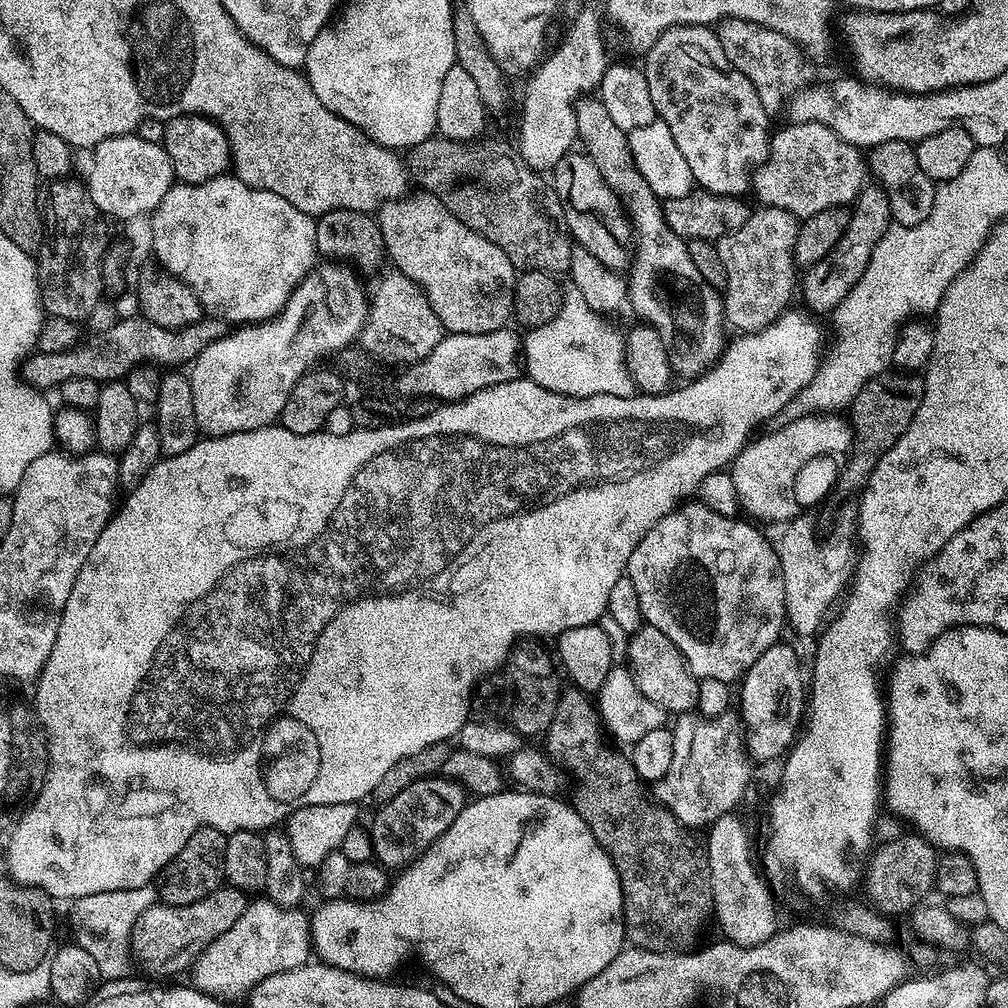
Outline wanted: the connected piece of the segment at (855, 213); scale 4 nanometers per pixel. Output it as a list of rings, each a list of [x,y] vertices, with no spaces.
[[[879,186],[861,188],[850,211],[852,213],[850,226],[846,226],[846,234],[842,234],[842,238],[838,238],[834,250],[830,250],[830,254],[826,254],[826,258],[822,258],[803,273],[802,292],[804,288],[805,304],[803,307],[809,313],[824,312],[824,314],[828,314],[840,305],[842,298],[846,298],[846,294],[850,294],[850,290],[858,282],[858,278],[862,278],[862,274],[866,274],[866,266],[870,266],[870,254],[874,254],[874,246],[878,246],[878,242],[885,236],[893,223],[890,202],[886,198],[884,189]]]

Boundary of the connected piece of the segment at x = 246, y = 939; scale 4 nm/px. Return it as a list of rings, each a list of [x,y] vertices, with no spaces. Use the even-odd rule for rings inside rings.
[[[267,898],[253,899],[246,906],[246,910],[242,910],[242,918],[238,918],[238,922],[234,922],[234,926],[226,930],[226,934],[218,934],[218,938],[214,938],[214,942],[210,942],[206,950],[202,950],[202,954],[190,969],[191,983],[199,992],[214,996],[221,1002],[227,1002],[227,1000],[236,1000],[239,996],[247,997],[252,988],[258,986],[258,982],[270,978],[270,974],[294,970],[309,963],[310,920],[302,913],[300,908],[283,908]]]

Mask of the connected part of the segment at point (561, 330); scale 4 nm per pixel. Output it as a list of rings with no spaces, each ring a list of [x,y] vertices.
[[[571,286],[563,289],[564,300],[560,304],[558,314],[554,318],[550,318],[550,322],[546,322],[542,326],[531,329],[527,333],[528,337],[524,336],[522,340],[522,362],[526,367],[527,379],[538,382],[538,386],[542,386],[546,390],[554,390],[560,394],[567,396],[597,396],[598,394],[614,394],[615,396],[630,396],[633,395],[634,385],[632,383],[632,375],[628,369],[627,363],[624,361],[624,342],[625,337],[622,332],[619,332],[614,325],[611,324],[611,319],[605,318],[601,313],[595,312],[590,306],[590,302],[586,302],[586,298],[582,298],[582,293],[577,288]]]

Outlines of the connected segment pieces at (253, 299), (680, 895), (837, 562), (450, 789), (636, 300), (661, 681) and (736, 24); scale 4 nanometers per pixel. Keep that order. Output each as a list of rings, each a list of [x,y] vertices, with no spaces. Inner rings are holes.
[[[225,174],[201,184],[173,183],[166,198],[162,198],[162,202],[158,202],[158,206],[151,209],[150,216],[152,216],[152,248],[156,251],[157,258],[160,259],[157,260],[159,267],[163,268],[165,272],[169,272],[171,276],[177,276],[186,286],[190,286],[190,290],[194,290],[198,302],[204,307],[204,311],[209,317],[223,320],[232,326],[247,326],[271,320],[277,312],[284,309],[290,294],[308,277],[308,273],[312,271],[318,260],[316,220],[302,210],[298,210],[298,206],[290,206],[290,202],[286,202],[286,198],[278,198],[278,194],[270,194],[270,190],[251,188],[235,174]]]
[[[575,686],[561,691],[560,701],[554,710],[554,718],[550,722],[546,739],[548,739],[548,748],[546,747],[547,755],[550,757],[553,765],[565,768],[566,771],[572,775],[572,780],[576,783],[576,789],[572,792],[572,808],[571,811],[575,815],[582,818],[582,822],[586,822],[586,826],[590,826],[590,834],[594,834],[594,838],[598,842],[598,846],[602,846],[602,850],[606,850],[606,854],[610,858],[610,862],[614,862],[614,870],[620,879],[622,886],[622,906],[624,907],[624,934],[627,943],[634,948],[641,948],[642,950],[650,950],[651,952],[675,952],[677,954],[687,954],[701,943],[700,935],[704,932],[704,927],[707,926],[708,920],[713,919],[714,913],[712,911],[712,887],[710,886],[710,870],[708,869],[708,853],[705,845],[700,844],[695,840],[693,833],[685,828],[683,824],[678,822],[678,818],[674,818],[674,814],[670,809],[664,807],[663,804],[650,798],[644,793],[646,788],[645,781],[641,780],[640,775],[634,770],[631,759],[627,755],[612,756],[610,749],[604,745],[606,741],[606,732],[602,727],[600,714],[595,703],[592,704],[587,695]]]
[[[855,503],[848,504],[840,512],[832,533],[825,540],[816,540],[816,528],[801,514],[795,520],[788,521],[783,529],[784,537],[780,544],[775,545],[775,550],[780,555],[780,569],[784,579],[784,615],[789,629],[793,628],[800,636],[815,637],[821,629],[824,614],[832,602],[845,591],[846,585],[851,581],[858,563],[858,508]]]
[[[443,774],[410,782],[402,794],[396,795],[389,804],[381,804],[375,809],[376,817],[370,825],[373,857],[385,869],[403,869],[417,856],[421,856],[448,829],[450,822],[462,814],[465,803],[464,787],[457,780],[449,780]]]
[[[584,98],[576,106],[576,135],[585,156],[598,166],[606,186],[624,206],[632,225],[634,251],[626,272],[627,303],[641,316],[643,323],[656,332],[668,356],[669,366],[677,377],[703,376],[717,363],[726,347],[726,321],[721,293],[708,285],[690,262],[688,245],[670,226],[666,226],[664,205],[659,196],[646,186],[646,178],[634,166],[628,133],[610,119],[599,98]]]
[[[647,622],[640,629],[631,633],[628,638],[629,650],[626,667],[631,672],[638,690],[654,702],[666,714],[688,714],[697,707],[699,702],[700,680],[688,669],[688,663],[683,654],[654,626]]]
[[[728,17],[719,21],[714,31],[718,42],[722,42],[726,58],[730,58],[732,65],[742,74],[746,74],[746,78],[750,78],[750,86],[754,86],[762,106],[768,113],[776,114],[779,108],[781,111],[793,93],[813,83],[813,61],[805,55],[800,45],[786,38],[778,30],[758,26],[758,22]]]

